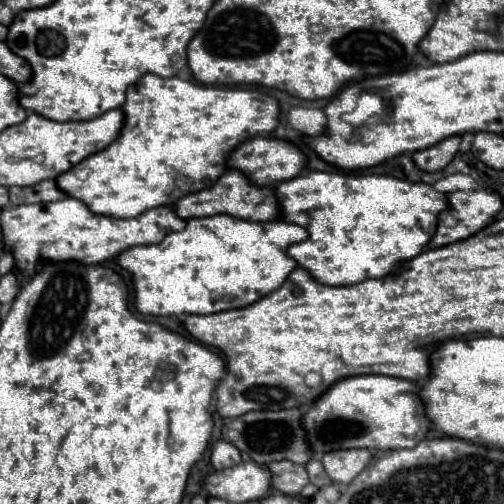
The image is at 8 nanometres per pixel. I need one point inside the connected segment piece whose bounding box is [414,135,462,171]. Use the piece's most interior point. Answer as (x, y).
(434, 158)

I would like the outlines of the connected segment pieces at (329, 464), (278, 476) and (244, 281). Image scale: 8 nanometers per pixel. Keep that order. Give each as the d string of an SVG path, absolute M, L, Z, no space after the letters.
M346 449L346 451L330 451L322 457L324 469L334 483L348 485L372 459L368 449Z
M274 461L268 465L268 471L272 473L272 487L286 495L298 495L308 483L304 465L296 465L292 461Z
M230 215L194 217L186 221L186 227L176 233L168 233L158 245L130 247L118 255L118 265L132 275L134 283L134 307L150 316L208 315L226 309L246 307L260 297L272 293L284 279L296 269L296 261L286 255L286 247L308 239L308 231L300 225L286 221L244 221Z

